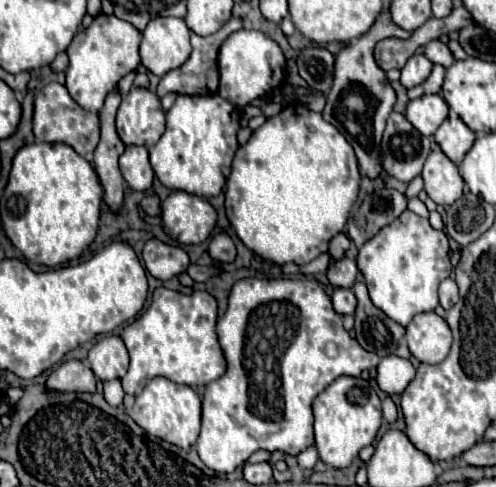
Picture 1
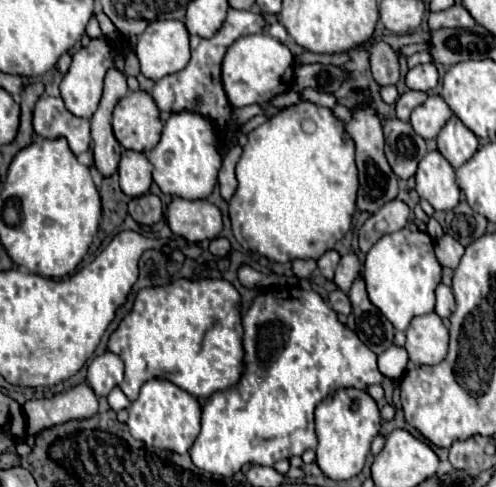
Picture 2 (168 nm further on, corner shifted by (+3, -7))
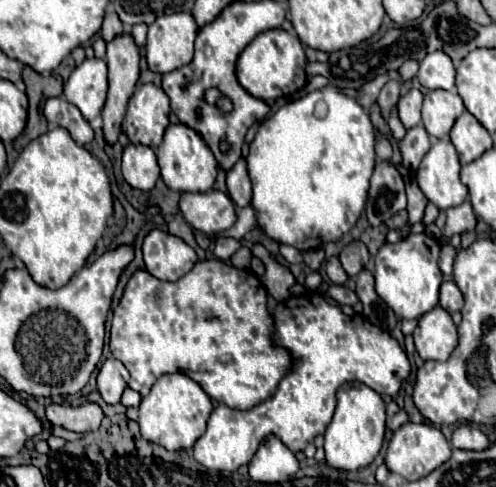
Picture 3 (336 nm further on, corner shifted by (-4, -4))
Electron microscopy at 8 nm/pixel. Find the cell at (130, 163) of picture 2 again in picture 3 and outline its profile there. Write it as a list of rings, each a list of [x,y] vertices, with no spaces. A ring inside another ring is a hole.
[[[130,143],[122,155],[122,175],[134,189],[150,191],[160,177],[154,151],[146,145]]]

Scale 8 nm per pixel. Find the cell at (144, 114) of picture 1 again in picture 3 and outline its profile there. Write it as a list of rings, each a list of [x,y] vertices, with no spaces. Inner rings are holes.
[[[146,83],[130,97],[122,129],[132,143],[142,143],[156,149],[170,123],[168,115],[170,101],[164,89]]]

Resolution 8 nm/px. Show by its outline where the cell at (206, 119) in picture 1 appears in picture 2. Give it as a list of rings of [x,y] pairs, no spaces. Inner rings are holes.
[[[173,112],[163,126],[159,144],[149,152],[147,158],[153,164],[153,182],[163,194],[187,200],[207,198],[217,184],[217,174],[223,162],[217,126],[197,112]]]

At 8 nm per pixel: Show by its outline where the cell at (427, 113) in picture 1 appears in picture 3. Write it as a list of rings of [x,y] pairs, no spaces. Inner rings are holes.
[[[434,89],[424,97],[422,121],[428,135],[436,139],[448,137],[454,121],[462,115],[464,103],[456,91]]]

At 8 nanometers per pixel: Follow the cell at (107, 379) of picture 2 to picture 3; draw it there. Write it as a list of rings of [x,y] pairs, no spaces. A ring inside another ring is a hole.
[[[106,359],[98,371],[98,391],[108,405],[116,405],[128,387],[128,370],[118,359]]]

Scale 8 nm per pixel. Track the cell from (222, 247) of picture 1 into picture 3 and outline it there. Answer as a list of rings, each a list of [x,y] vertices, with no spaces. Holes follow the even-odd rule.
[[[218,237],[216,239],[216,249],[214,249],[214,255],[222,261],[230,259],[236,251],[240,249],[240,241],[232,239],[232,237]]]

